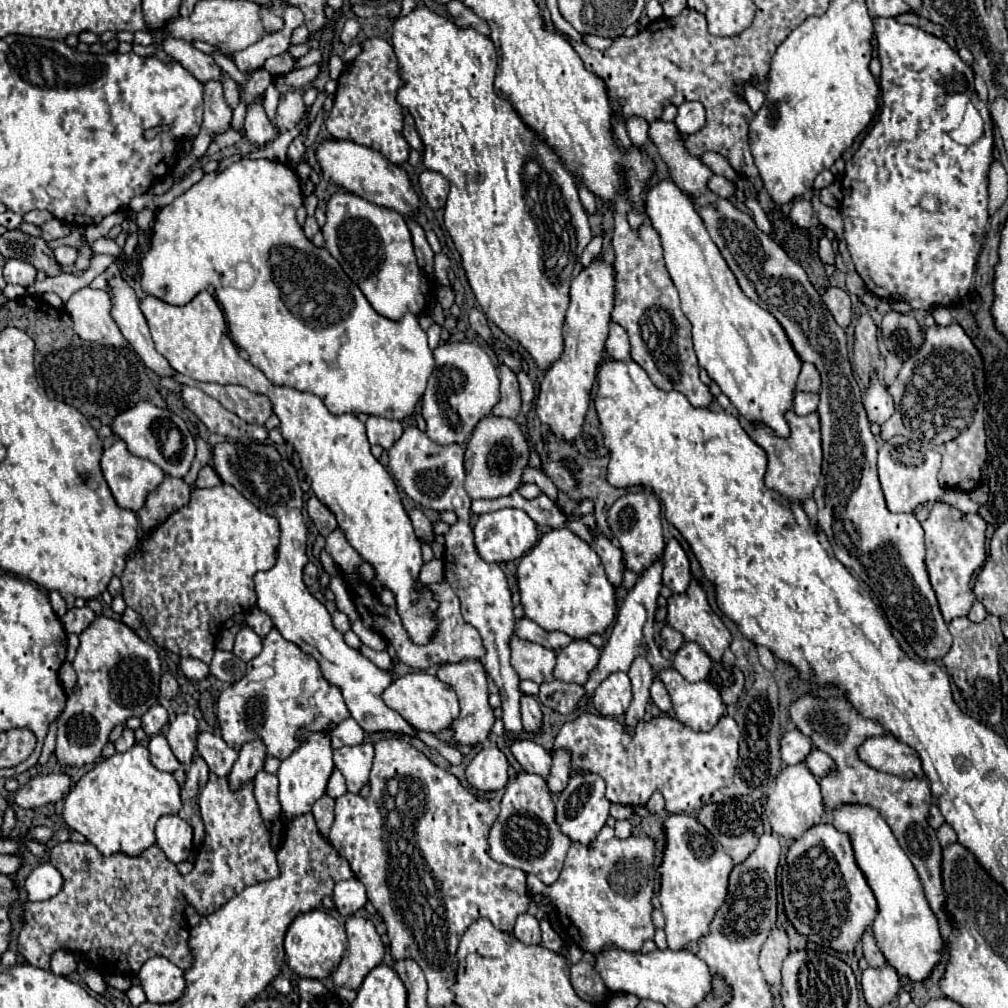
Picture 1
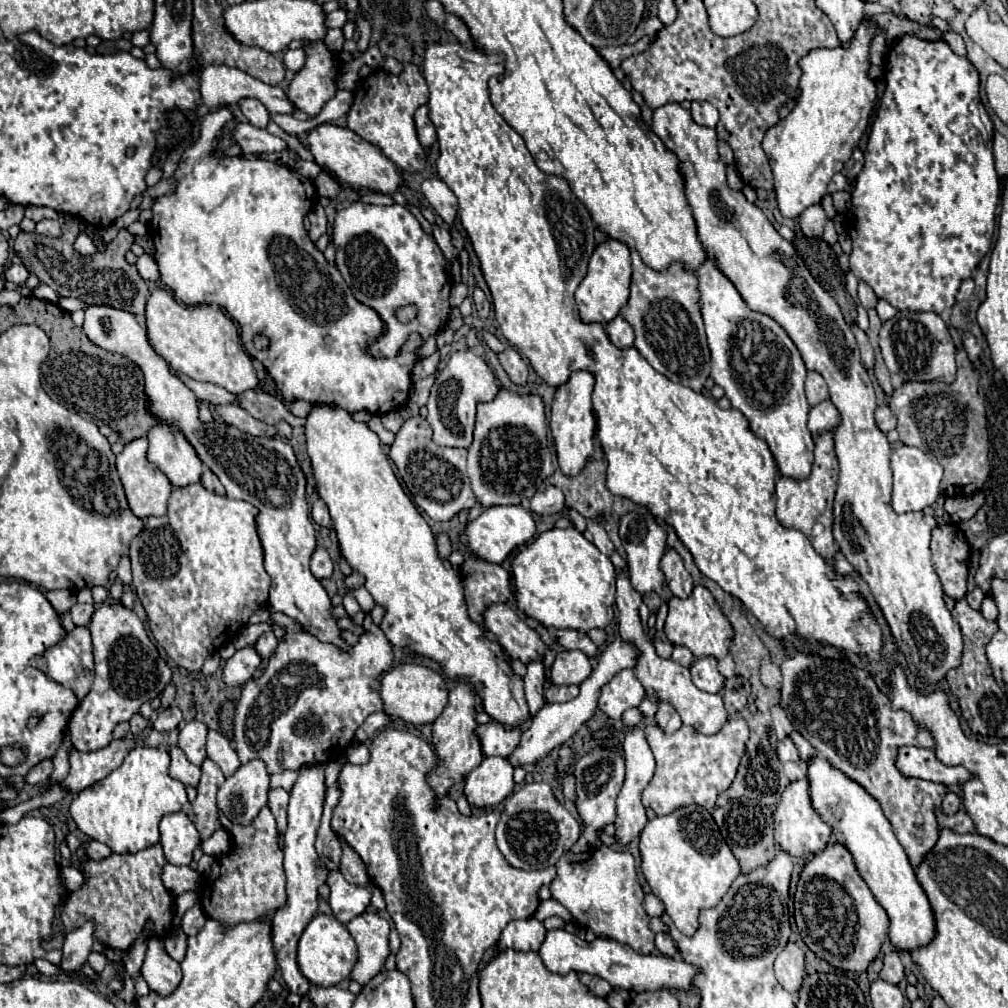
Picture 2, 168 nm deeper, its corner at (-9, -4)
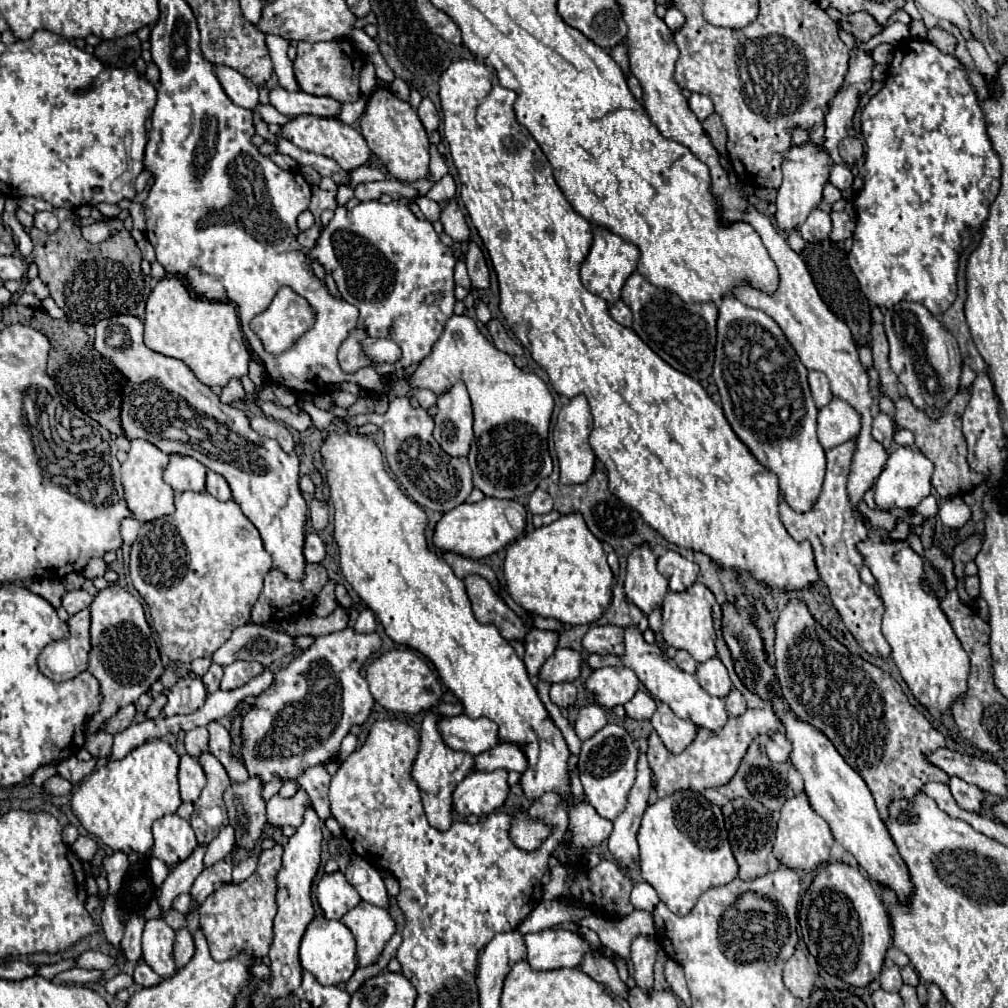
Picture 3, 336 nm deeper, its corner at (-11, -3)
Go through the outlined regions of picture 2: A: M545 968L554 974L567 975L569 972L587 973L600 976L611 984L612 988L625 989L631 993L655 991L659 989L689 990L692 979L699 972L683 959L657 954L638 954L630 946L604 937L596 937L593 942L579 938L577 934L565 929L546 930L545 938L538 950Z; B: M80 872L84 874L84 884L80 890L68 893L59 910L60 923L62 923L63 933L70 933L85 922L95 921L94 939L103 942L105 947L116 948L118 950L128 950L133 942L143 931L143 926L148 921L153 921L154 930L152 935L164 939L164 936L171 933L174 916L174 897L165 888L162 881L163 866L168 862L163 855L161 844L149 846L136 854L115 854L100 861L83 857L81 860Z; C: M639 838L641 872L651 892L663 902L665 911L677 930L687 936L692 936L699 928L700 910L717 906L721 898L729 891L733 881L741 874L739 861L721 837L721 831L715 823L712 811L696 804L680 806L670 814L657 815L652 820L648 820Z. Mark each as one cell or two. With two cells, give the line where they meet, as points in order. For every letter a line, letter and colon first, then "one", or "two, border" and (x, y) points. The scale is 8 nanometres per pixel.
A: one
B: one
C: one

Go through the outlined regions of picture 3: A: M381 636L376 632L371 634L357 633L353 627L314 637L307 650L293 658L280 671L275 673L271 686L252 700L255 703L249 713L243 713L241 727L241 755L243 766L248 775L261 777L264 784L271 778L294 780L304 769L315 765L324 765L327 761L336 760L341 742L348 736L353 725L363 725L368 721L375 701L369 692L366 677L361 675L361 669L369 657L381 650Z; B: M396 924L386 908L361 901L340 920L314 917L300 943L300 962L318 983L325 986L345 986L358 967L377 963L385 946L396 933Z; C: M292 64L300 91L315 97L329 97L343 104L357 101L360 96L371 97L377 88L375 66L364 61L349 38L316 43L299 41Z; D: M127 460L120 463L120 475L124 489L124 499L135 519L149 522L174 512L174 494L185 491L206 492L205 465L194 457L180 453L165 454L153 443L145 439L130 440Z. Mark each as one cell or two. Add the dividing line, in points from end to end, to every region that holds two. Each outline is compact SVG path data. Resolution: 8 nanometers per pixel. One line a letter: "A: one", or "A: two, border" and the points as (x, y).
A: one
B: two, border (340, 919), (355, 941), (358, 966)
C: two, border (366, 62), (358, 73), (358, 89), (362, 95)
D: two, border (168, 454), (161, 478), (175, 492)

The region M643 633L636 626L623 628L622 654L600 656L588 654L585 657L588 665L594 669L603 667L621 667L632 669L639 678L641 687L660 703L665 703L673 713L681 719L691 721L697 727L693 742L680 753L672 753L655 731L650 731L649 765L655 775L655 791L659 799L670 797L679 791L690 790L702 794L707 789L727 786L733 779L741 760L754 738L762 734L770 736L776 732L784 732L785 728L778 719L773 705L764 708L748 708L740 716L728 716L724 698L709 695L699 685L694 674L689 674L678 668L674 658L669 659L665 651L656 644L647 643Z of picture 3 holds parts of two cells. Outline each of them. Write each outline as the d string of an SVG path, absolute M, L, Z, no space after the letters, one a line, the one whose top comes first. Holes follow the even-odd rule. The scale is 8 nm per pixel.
M636 626L624 627L622 634L624 650L622 650L622 654L605 656L588 654L585 657L586 663L593 670L603 667L632 669L637 674L641 687L653 697L653 700L669 705L677 717L691 721L697 728L705 728L709 729L709 731L717 732L723 728L730 718L726 710L724 698L714 697L706 693L699 685L699 682L697 682L694 674L689 674L678 668L674 658L669 659L661 647L658 647L656 644L651 645L643 638L643 633Z
M773 705L764 708L748 708L740 716L730 716L727 724L719 731L709 731L697 728L693 742L680 753L672 753L655 731L650 731L649 739L649 765L655 775L655 791L659 799L670 797L679 791L690 790L702 794L707 789L727 786L733 779L741 760L754 738L762 734L770 736L776 732L784 732L785 728L778 719Z

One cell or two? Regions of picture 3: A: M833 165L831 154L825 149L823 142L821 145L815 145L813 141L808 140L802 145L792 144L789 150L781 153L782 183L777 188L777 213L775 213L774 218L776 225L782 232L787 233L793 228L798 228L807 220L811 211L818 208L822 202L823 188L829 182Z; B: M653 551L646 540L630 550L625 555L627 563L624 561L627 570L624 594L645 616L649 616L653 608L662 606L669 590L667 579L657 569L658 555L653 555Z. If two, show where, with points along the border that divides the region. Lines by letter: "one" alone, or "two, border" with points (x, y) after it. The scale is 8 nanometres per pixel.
A: one
B: one

